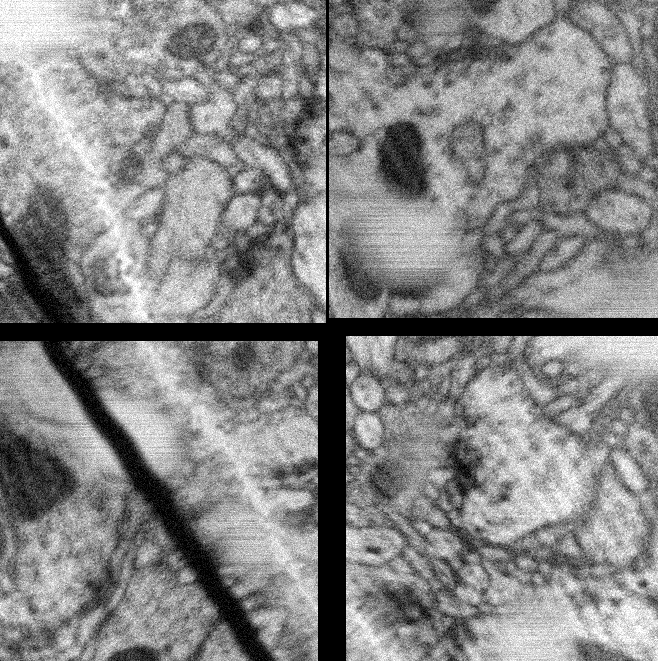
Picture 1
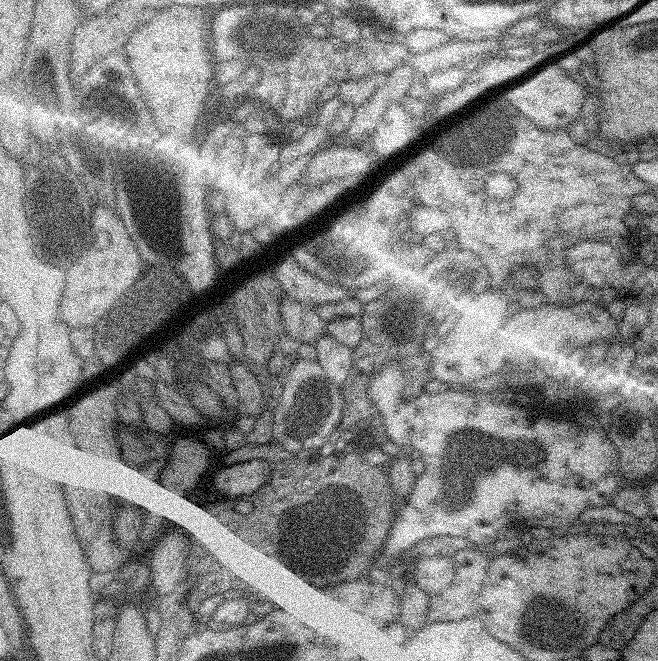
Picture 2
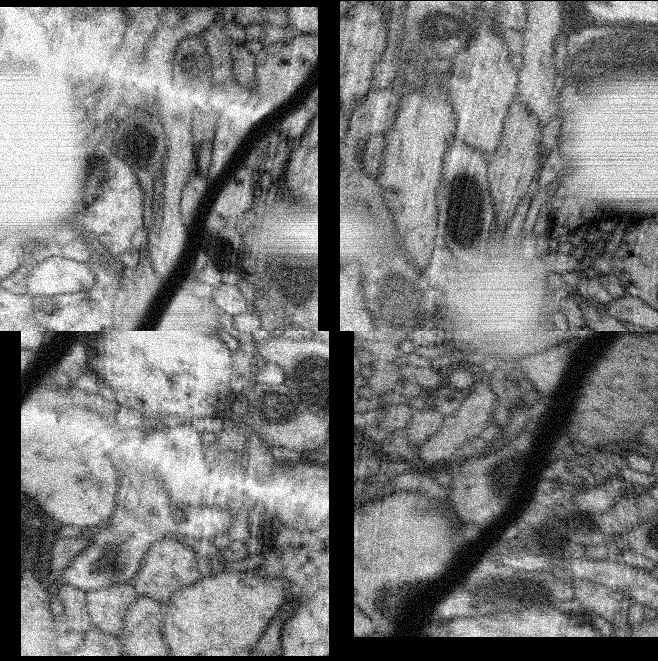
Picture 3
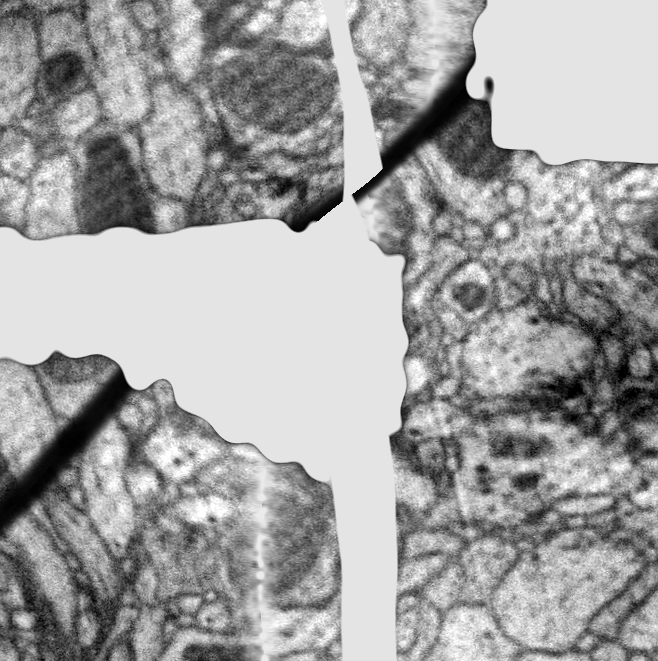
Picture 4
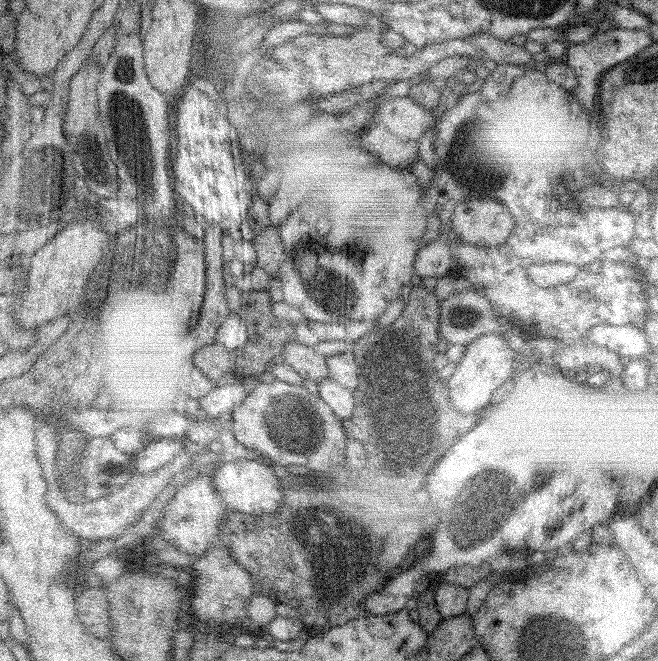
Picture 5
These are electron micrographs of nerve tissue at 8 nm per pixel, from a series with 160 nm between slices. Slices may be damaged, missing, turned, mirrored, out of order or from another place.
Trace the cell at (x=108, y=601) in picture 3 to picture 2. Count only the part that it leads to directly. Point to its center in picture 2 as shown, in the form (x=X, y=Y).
(x=433, y=574)

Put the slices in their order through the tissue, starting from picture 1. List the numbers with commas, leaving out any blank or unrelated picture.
1, 5, 2, 4, 3

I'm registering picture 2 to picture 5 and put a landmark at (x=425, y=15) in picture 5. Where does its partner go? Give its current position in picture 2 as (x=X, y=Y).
(x=402, y=5)

